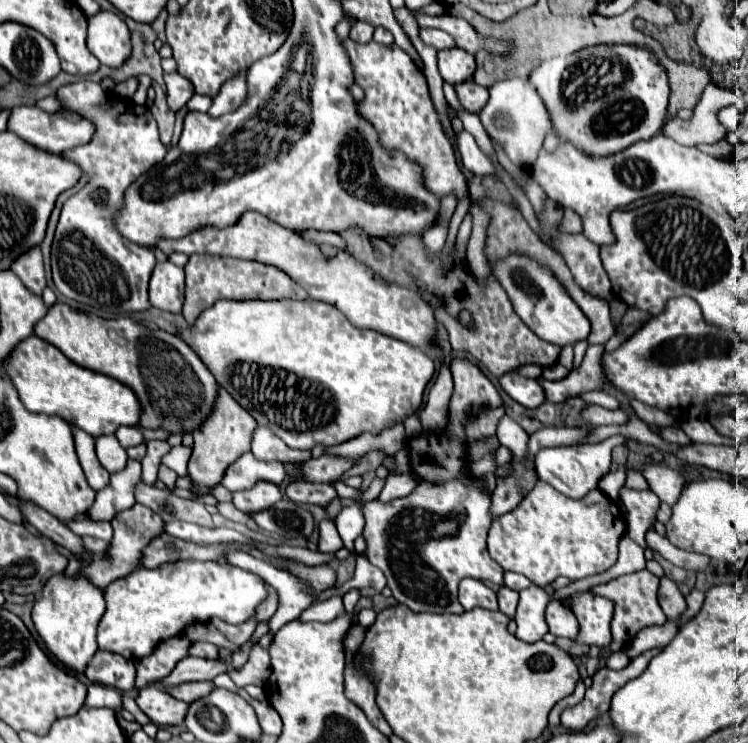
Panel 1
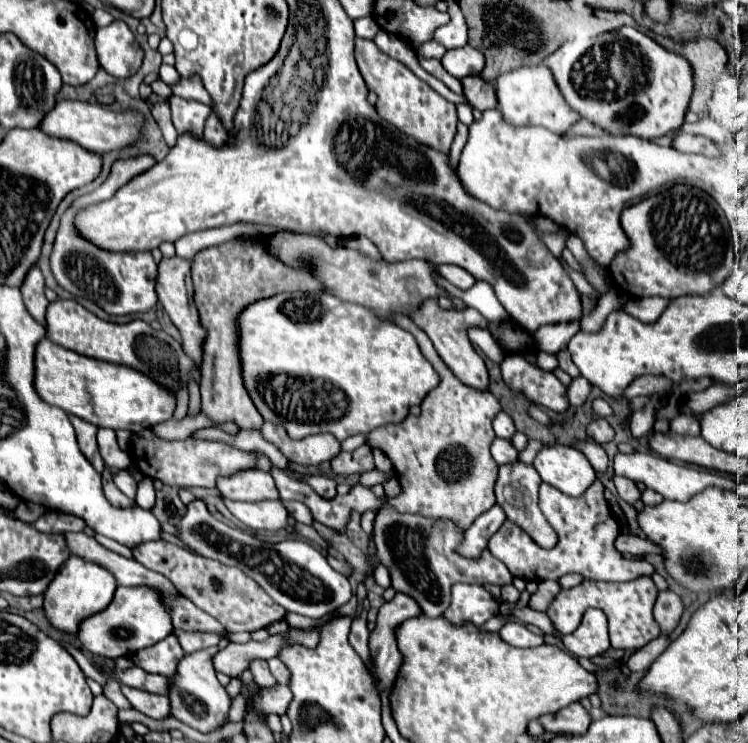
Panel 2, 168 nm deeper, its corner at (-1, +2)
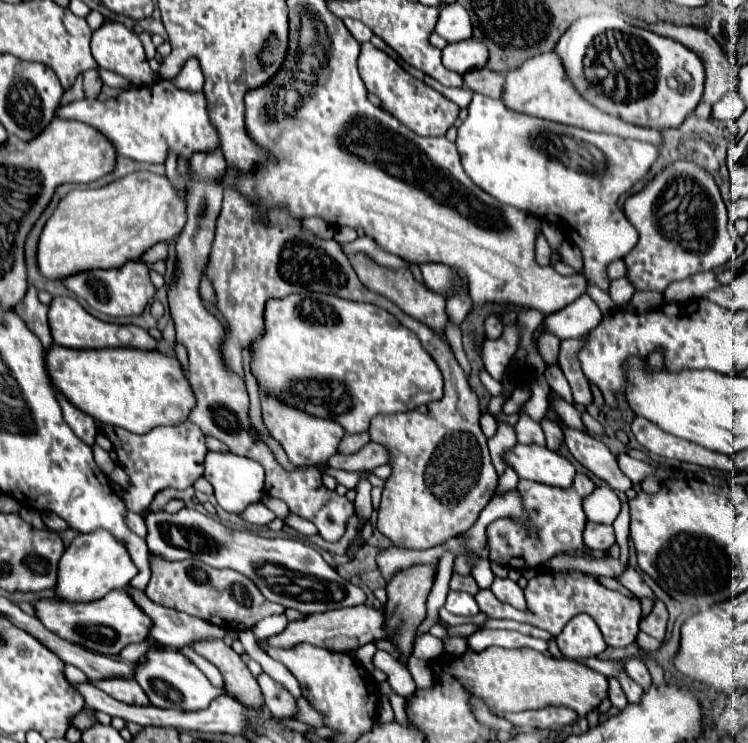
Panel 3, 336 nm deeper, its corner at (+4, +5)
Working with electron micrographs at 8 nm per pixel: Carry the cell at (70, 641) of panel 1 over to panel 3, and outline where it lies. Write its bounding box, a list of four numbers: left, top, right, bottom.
[56,530,138,602]

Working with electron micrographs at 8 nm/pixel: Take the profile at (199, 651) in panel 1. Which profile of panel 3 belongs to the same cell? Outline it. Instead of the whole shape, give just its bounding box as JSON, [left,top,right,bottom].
[126,586,226,648]

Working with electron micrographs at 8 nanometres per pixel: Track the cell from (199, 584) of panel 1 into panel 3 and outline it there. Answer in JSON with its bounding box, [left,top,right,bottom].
[34,590,150,656]

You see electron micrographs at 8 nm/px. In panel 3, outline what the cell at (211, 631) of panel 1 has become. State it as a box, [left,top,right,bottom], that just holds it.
[258,674,296,718]

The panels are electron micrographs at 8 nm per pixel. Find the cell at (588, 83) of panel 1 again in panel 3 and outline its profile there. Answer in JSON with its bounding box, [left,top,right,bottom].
[554,16,704,130]

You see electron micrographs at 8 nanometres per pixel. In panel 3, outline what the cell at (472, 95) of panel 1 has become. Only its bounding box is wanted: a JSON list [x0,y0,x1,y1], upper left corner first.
[464,68,504,98]

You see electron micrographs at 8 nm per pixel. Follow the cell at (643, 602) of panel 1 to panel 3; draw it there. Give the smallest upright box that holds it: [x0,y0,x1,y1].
[474,570,640,648]

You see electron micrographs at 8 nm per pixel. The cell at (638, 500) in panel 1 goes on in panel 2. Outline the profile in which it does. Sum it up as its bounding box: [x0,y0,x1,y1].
[615,475,641,505]

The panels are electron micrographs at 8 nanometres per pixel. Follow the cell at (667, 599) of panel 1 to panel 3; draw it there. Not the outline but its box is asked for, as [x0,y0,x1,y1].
[640,600,668,640]

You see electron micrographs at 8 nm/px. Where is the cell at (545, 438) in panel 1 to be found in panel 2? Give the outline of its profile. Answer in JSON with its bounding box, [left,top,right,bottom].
[495,461,557,547]

